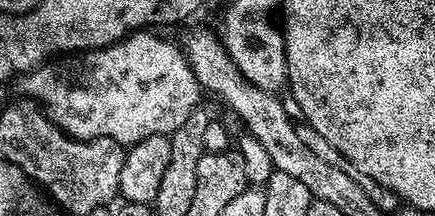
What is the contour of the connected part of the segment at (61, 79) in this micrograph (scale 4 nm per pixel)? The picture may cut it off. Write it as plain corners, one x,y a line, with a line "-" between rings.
139,30
109,48
89,48
87,52
69,55
67,59
56,58
41,64
33,72
19,77
20,92
24,95
21,97
39,104
48,113
48,119
76,140
110,138
119,144
131,146
151,136
175,134
201,107
202,89
185,53
179,47
176,49
170,41
152,35
156,34

